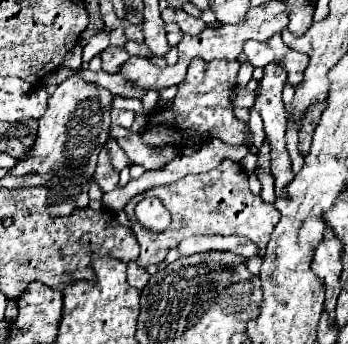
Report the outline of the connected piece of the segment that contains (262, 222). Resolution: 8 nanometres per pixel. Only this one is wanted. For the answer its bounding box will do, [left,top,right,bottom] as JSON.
[126,159,280,267]

